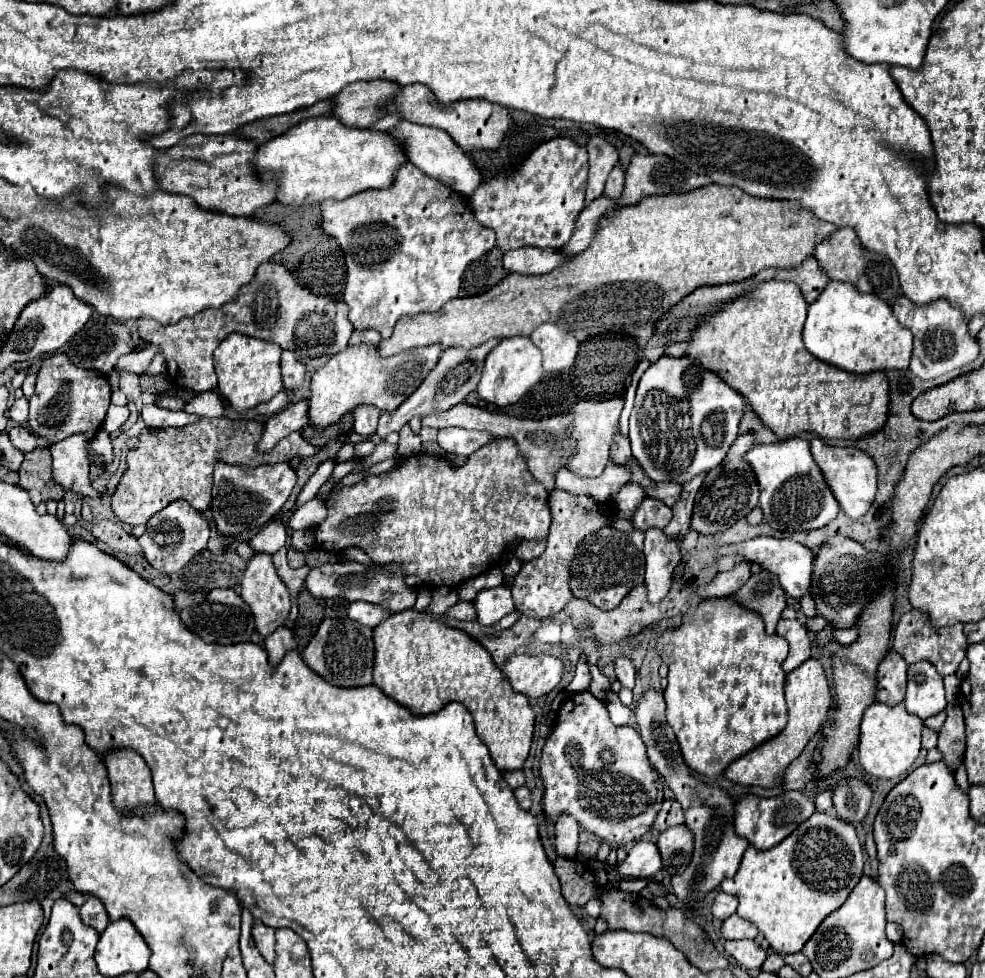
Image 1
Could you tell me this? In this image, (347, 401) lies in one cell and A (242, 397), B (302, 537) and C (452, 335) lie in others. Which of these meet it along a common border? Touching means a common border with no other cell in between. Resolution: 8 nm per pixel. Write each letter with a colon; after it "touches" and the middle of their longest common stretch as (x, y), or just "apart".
A: apart
B: apart
C: touches (406, 349)

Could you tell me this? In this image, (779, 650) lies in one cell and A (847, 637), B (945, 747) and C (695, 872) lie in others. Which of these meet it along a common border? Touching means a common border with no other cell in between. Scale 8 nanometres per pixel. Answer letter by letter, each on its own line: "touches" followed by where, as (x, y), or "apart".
A: apart
B: apart
C: touches (675, 735)

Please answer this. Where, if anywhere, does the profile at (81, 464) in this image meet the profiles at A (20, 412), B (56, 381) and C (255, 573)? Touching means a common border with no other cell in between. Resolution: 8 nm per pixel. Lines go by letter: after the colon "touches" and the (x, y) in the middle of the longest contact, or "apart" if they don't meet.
A: apart
B: touches (70, 435)
C: apart

